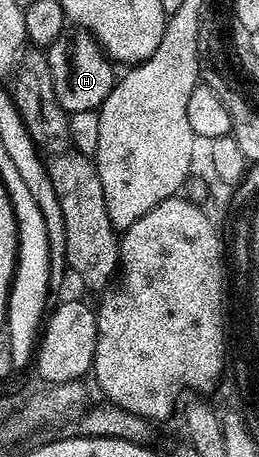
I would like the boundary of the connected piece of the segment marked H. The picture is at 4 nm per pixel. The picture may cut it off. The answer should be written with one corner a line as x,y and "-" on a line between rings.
86,29
72,30
72,35
63,33
53,40
46,48
47,64
53,77
55,96
63,110
72,113
76,111
96,111
109,97
117,82
117,71
112,60
108,58
99,42

